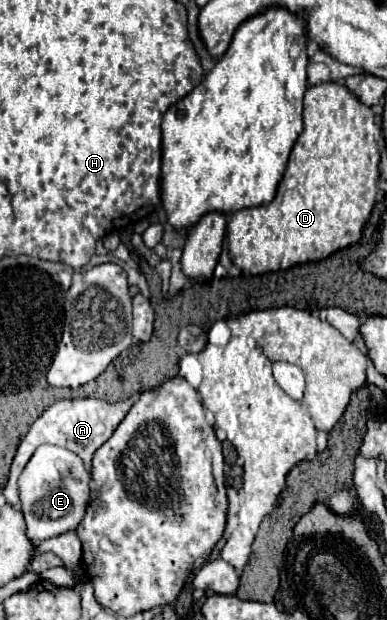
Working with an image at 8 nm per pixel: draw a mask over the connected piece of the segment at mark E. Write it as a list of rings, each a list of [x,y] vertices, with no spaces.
[[[40,445],[18,481],[22,513],[28,525],[26,535],[32,541],[42,541],[66,531],[74,531],[90,505],[90,479],[90,471],[84,467],[84,461],[76,453],[64,447]]]

